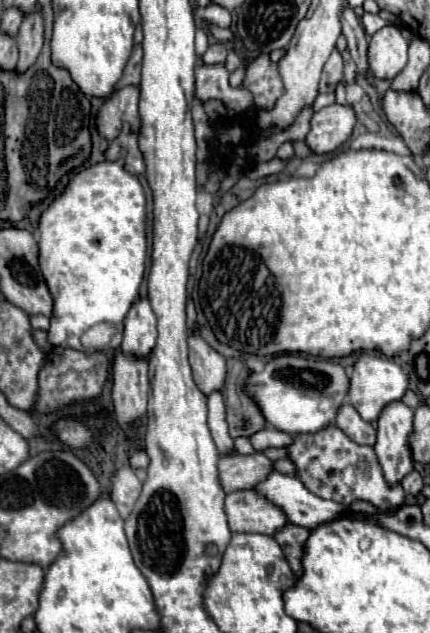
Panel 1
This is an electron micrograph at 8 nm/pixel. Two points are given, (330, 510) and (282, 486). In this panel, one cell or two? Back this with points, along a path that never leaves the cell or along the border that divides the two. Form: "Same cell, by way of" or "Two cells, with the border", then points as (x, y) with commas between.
Same cell, by way of (307, 500)

